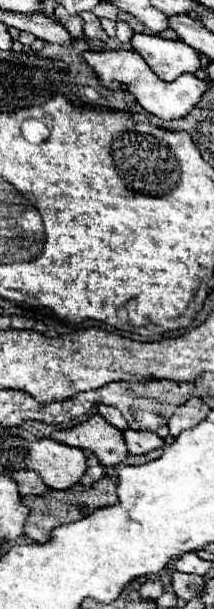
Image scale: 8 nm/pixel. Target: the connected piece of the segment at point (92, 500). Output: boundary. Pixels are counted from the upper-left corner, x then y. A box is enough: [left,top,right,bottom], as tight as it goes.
[23,477,119,543]

